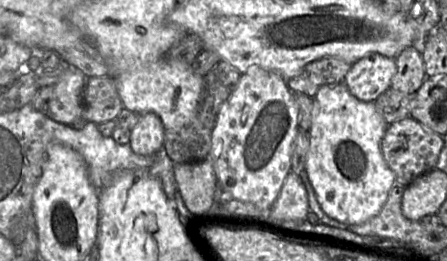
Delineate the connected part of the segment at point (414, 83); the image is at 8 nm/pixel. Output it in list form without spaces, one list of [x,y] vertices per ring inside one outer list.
[[[419,45],[404,49],[396,58],[397,71],[390,87],[408,95],[415,95],[426,73]]]

